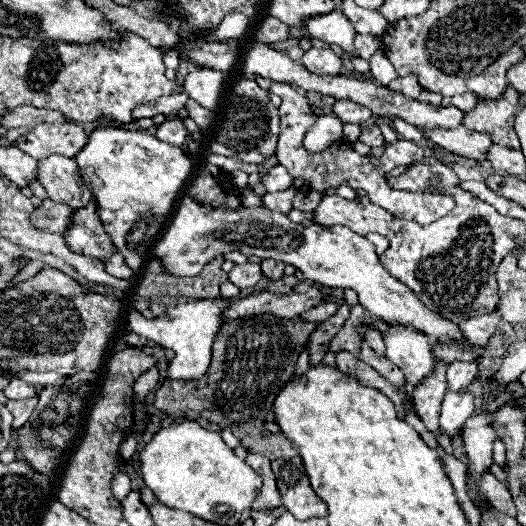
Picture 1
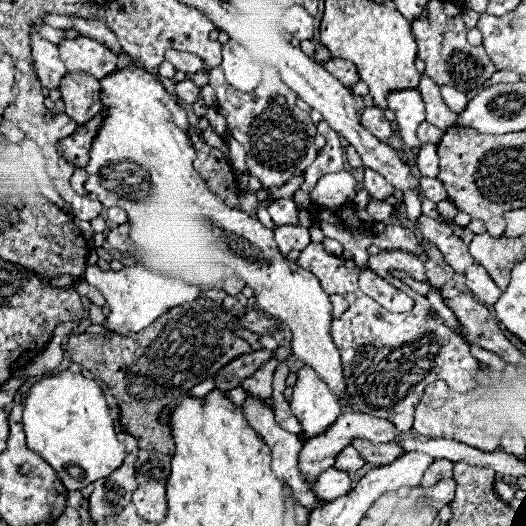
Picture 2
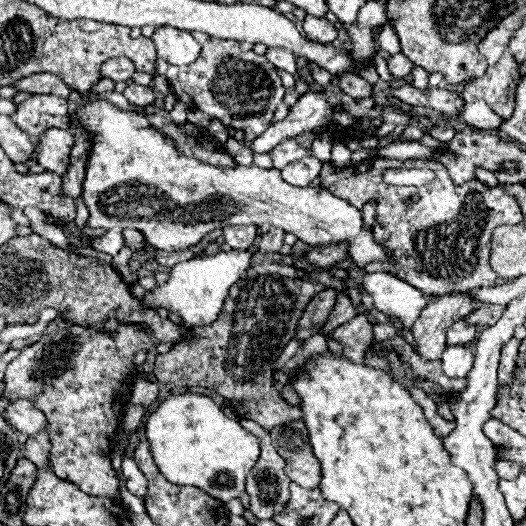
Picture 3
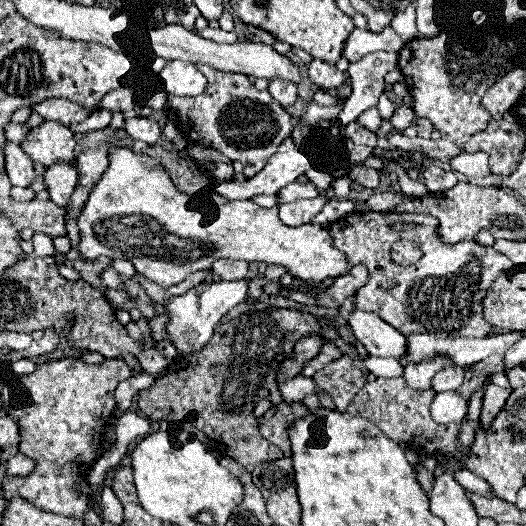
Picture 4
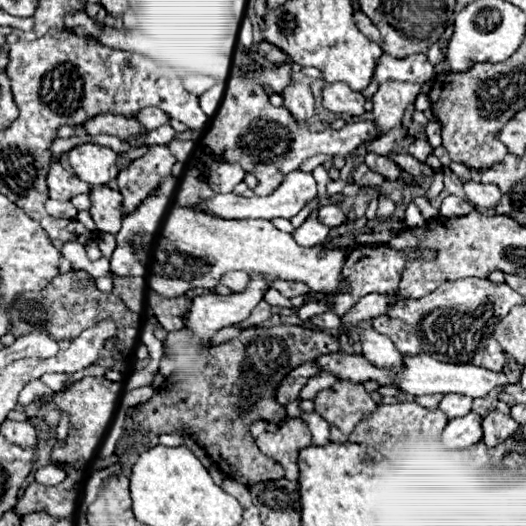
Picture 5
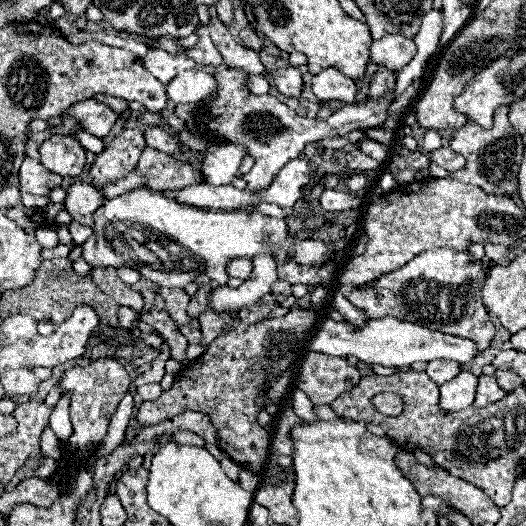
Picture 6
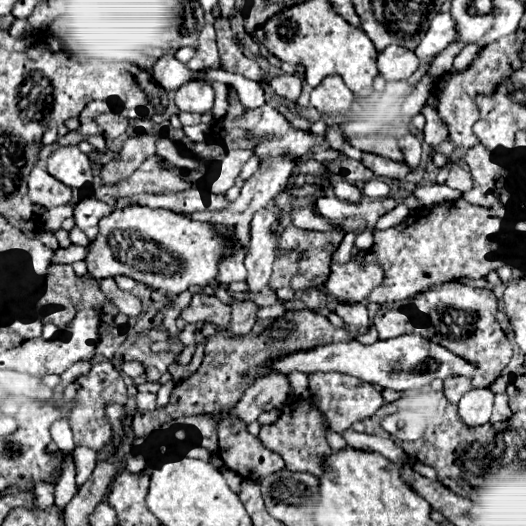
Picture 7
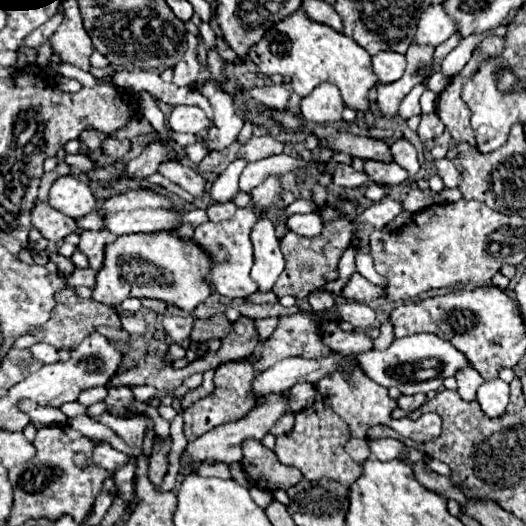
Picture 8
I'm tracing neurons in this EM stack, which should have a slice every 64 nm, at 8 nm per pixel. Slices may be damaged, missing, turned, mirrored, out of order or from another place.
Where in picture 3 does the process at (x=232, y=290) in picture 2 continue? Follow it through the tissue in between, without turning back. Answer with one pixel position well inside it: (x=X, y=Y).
(x=270, y=243)

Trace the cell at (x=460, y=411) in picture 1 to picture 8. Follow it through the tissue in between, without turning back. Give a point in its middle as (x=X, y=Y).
(x=493, y=396)

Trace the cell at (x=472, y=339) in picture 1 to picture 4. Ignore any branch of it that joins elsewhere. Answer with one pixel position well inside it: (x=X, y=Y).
(x=420, y=376)

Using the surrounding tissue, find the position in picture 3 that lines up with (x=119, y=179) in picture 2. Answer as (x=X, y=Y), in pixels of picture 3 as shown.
(x=120, y=199)

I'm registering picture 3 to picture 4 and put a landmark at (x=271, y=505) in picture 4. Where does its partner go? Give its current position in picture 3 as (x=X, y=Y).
(x=292, y=466)

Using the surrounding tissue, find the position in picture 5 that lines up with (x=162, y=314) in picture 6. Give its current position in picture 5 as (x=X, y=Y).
(x=154, y=320)

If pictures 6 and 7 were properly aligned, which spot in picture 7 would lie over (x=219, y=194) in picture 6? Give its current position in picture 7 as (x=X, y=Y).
(x=218, y=201)

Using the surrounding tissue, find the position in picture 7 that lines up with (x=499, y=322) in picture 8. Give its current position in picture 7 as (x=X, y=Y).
(x=491, y=327)

